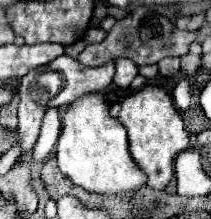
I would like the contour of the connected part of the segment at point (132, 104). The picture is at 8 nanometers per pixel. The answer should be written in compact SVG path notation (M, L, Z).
M145 86L129 94L121 102L121 112L117 120L127 128L131 156L149 176L147 186L153 190L163 190L175 176L175 158L189 148L189 132L185 130L183 118L173 106L171 96L163 86Z

